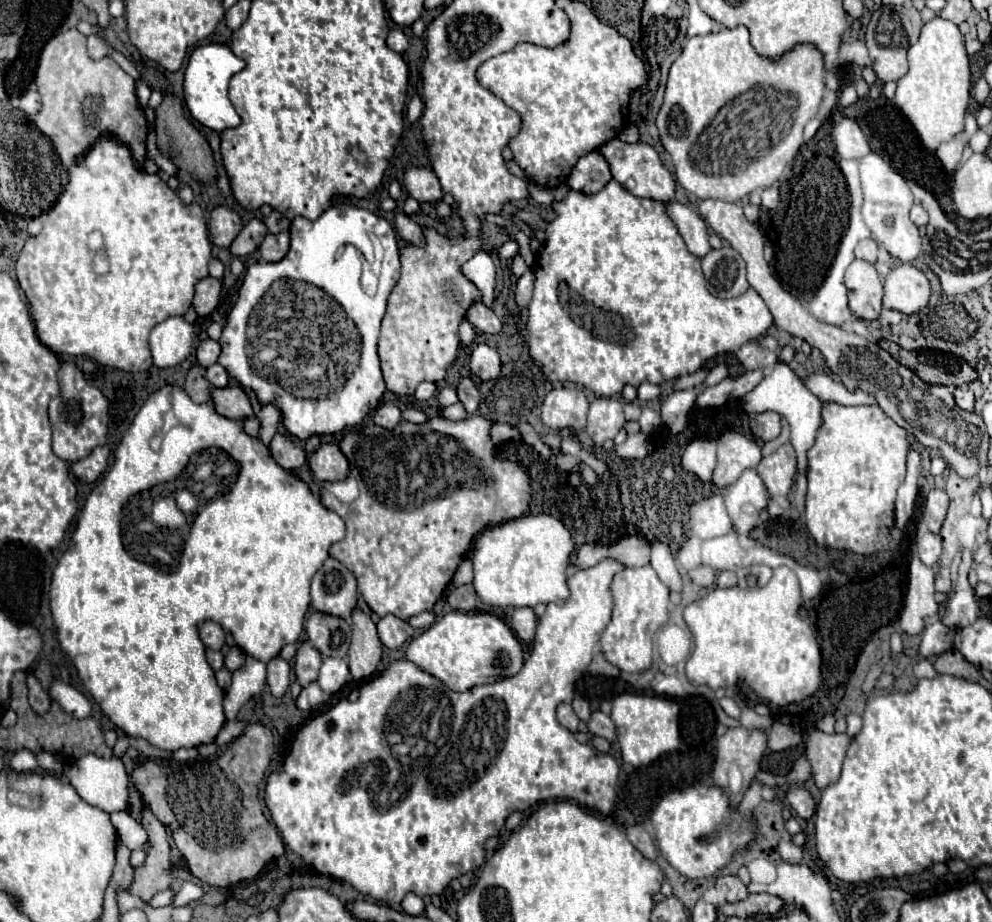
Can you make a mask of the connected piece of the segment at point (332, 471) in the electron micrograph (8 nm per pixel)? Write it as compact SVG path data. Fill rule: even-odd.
M322 444L308 462L314 478L320 482L344 480L348 476L348 462L336 444Z

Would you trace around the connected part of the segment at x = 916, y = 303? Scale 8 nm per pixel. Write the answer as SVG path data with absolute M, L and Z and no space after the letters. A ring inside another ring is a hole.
M898 264L884 280L882 306L902 314L916 314L928 304L928 296L928 278L912 264Z

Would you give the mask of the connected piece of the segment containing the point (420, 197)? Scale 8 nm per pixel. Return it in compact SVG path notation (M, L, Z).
M410 166L404 172L404 186L406 186L408 194L414 196L418 202L434 204L444 194L436 174L424 166Z

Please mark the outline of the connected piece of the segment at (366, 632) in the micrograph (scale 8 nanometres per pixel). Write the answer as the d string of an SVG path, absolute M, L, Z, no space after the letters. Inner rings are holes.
M354 608L352 612L352 644L348 652L350 674L354 680L368 678L376 672L376 666L382 658L382 644L376 632L376 624L370 614Z

